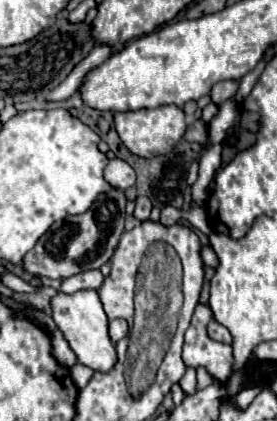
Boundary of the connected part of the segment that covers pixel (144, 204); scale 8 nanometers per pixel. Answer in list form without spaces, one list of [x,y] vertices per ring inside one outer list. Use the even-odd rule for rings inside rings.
[[[137,197],[135,199],[135,217],[139,221],[147,221],[149,219],[149,213],[151,213],[151,201],[147,197]]]

